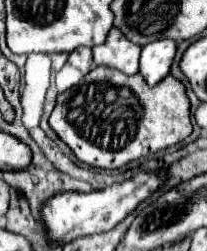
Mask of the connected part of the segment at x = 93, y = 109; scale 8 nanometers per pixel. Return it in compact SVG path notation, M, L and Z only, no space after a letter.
M95 66L79 84L65 90L57 96L57 106L49 116L49 126L57 132L57 136L75 152L75 156L93 166L117 170L131 160L137 160L147 154L155 154L173 144L179 144L191 134L191 114L189 114L189 98L185 94L185 86L173 76L165 76L163 82L155 86L147 86L141 74L123 76L123 72L107 66Z

